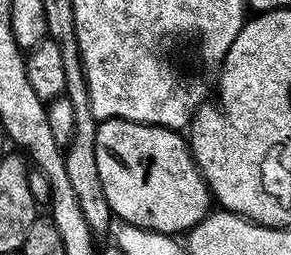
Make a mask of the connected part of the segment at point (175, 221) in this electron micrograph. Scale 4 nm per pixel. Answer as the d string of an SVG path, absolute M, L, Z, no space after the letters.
M118 117L100 122L95 131L95 163L99 166L103 195L107 195L107 203L113 208L113 216L118 222L134 225L136 229L149 229L152 233L185 235L211 211L207 183L193 161L188 140L176 129L124 121Z

